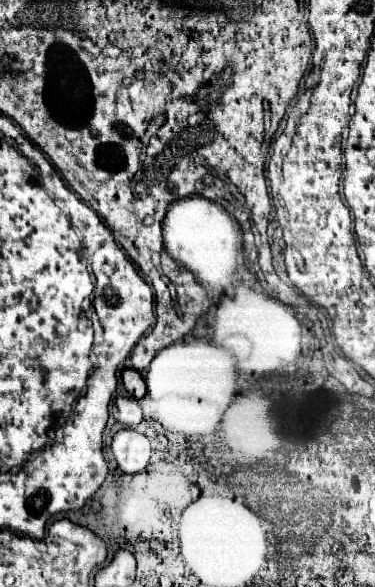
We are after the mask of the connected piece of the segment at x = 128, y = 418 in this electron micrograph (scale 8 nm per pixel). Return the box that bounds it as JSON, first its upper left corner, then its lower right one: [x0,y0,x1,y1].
[112,398,142,428]

